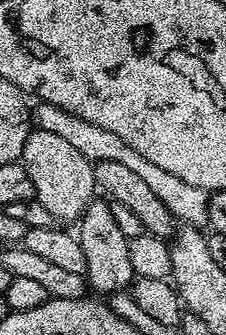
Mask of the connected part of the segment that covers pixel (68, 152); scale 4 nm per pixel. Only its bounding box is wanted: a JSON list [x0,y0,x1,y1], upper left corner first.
[19,128,94,222]

